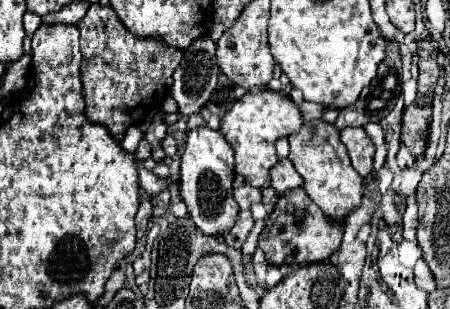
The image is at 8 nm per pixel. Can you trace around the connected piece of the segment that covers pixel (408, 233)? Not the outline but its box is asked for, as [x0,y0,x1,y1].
[402,197,418,240]

